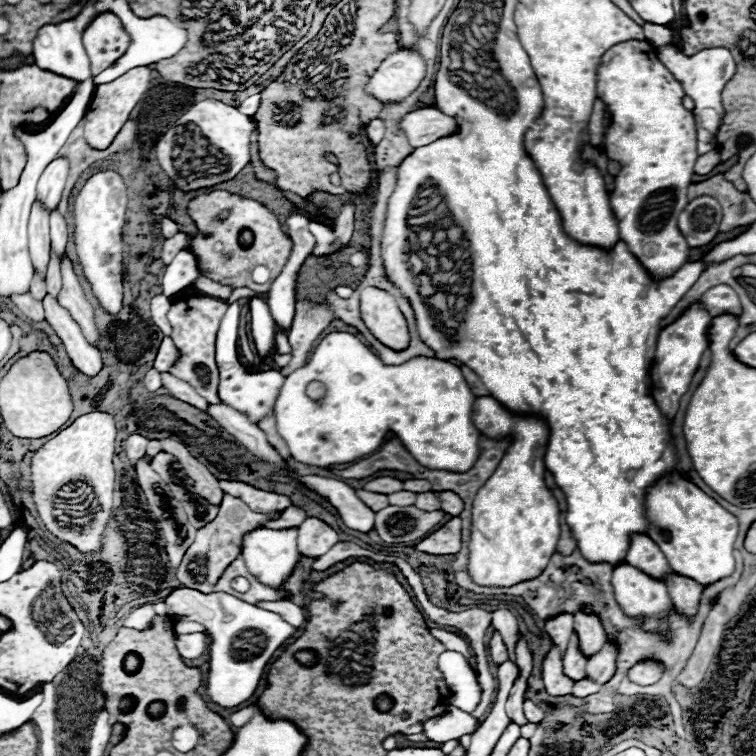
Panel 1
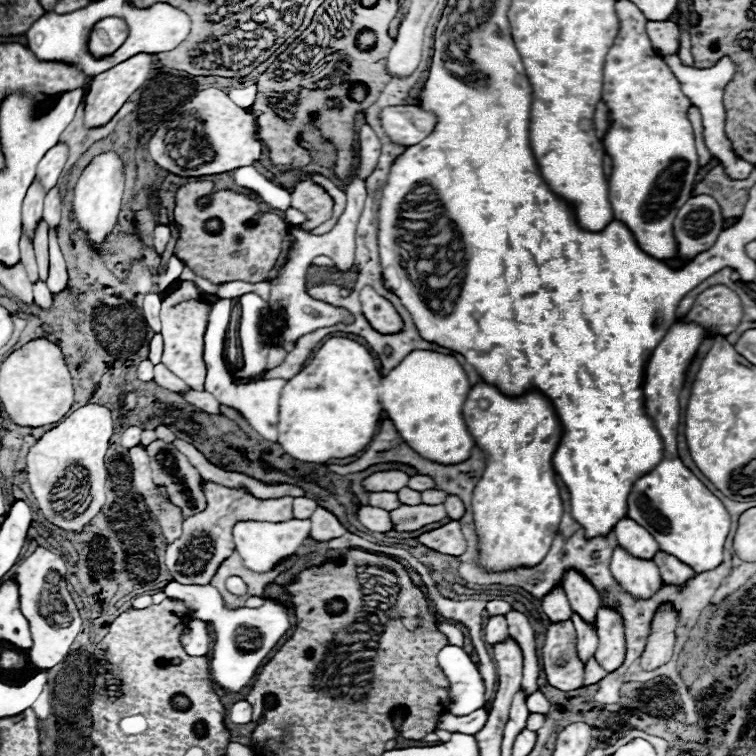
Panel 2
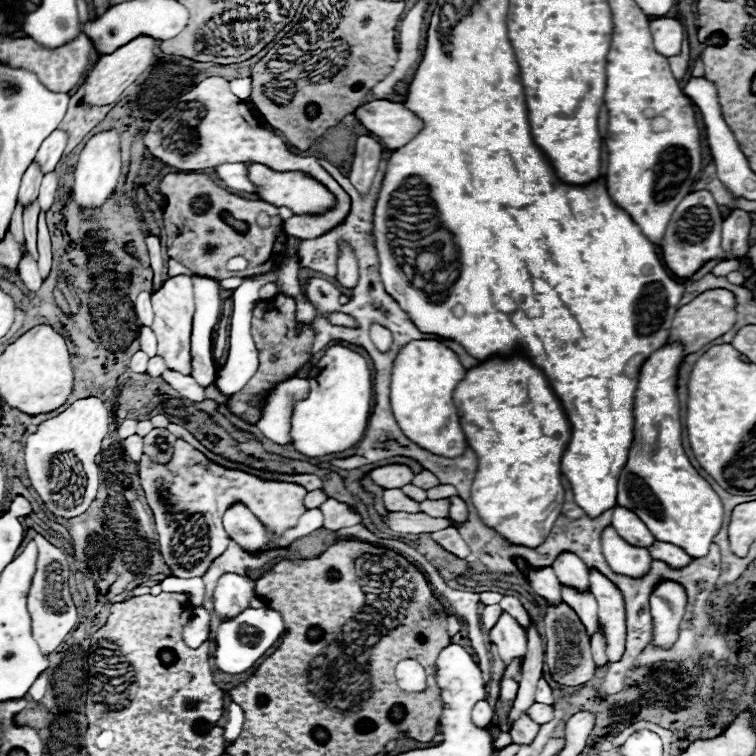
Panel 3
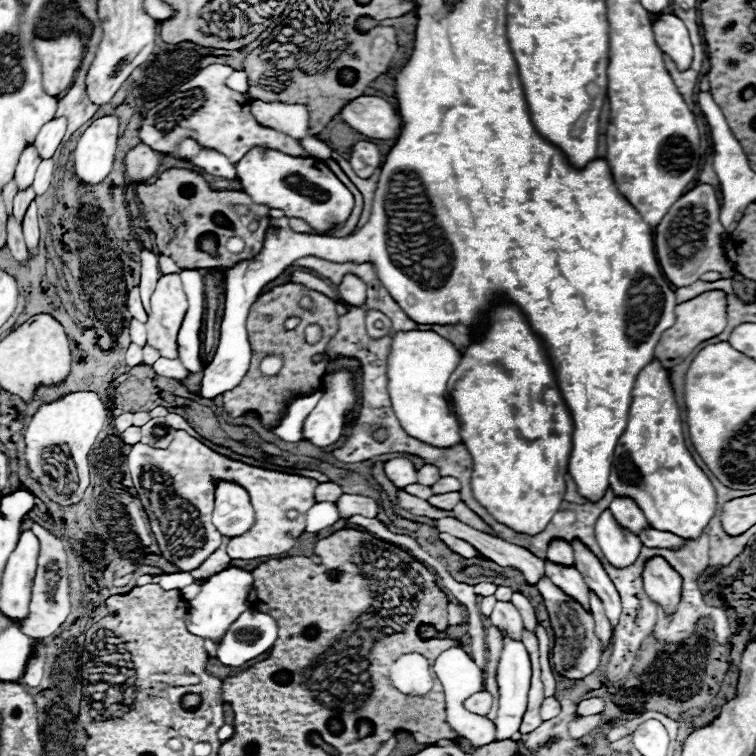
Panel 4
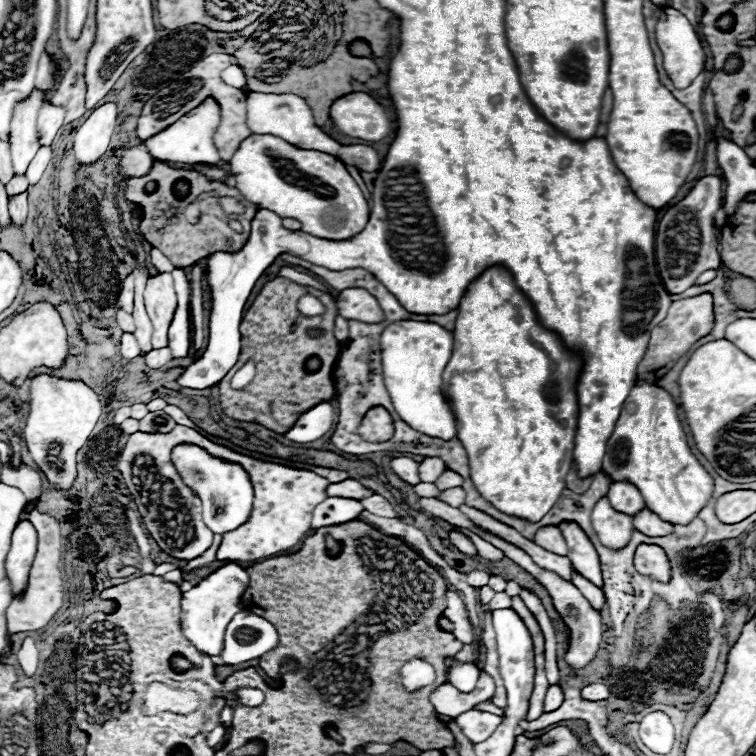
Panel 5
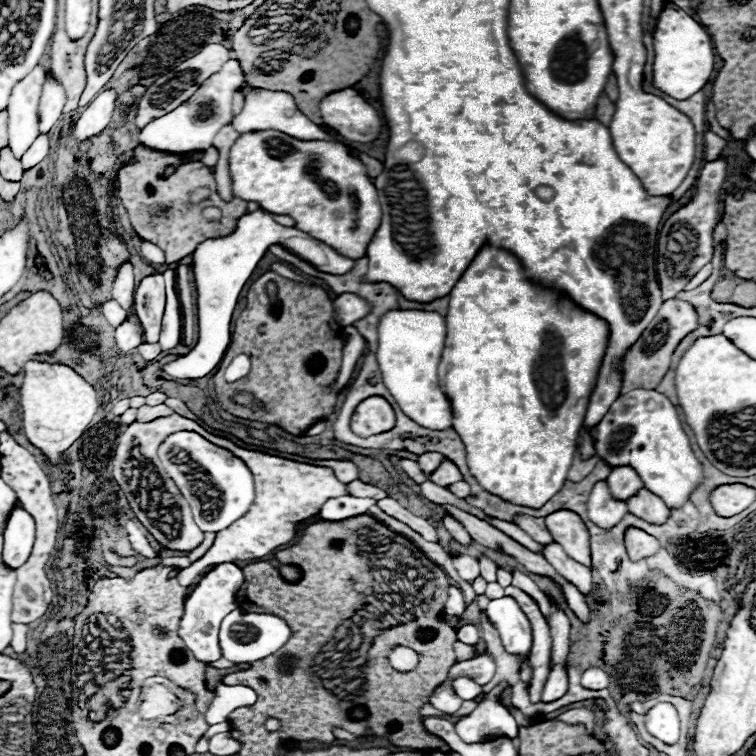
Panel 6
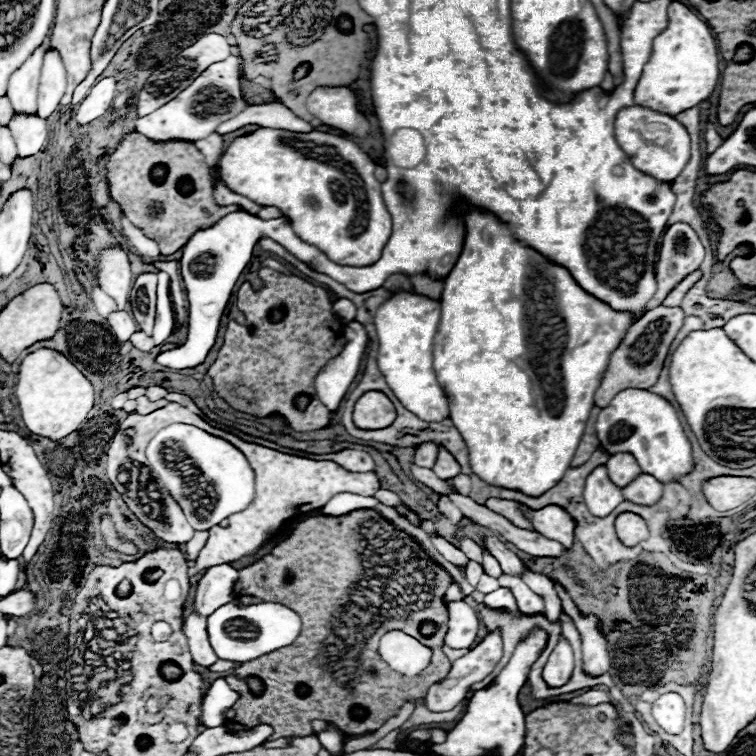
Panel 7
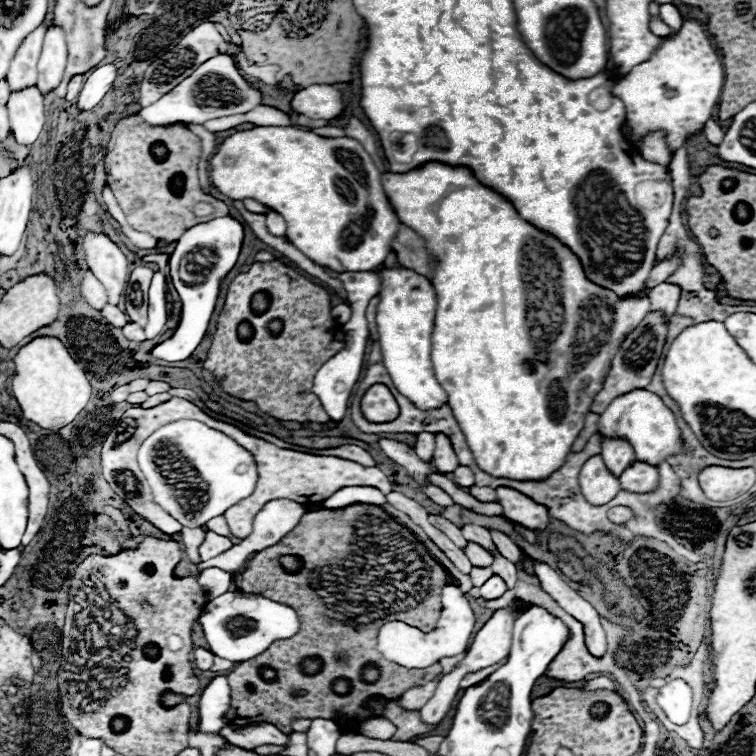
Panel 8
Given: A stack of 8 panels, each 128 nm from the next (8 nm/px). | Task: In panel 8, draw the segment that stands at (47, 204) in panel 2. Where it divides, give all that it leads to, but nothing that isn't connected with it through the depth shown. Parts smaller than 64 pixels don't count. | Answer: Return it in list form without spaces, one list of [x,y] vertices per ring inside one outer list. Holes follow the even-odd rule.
[[[36,86],[12,92],[8,98],[8,114],[10,114],[10,128],[20,144],[32,144],[46,122],[42,94]]]

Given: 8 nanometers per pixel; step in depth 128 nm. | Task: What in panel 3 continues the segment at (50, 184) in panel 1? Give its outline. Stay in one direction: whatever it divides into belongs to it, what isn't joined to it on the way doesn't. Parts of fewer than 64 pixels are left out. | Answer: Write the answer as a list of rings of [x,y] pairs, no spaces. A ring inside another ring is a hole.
[[[56,128],[40,146],[40,150],[36,152],[36,162],[40,164],[40,170],[46,174],[46,172],[52,172],[56,168],[56,164],[60,162],[62,154],[64,154],[64,148],[66,148],[66,132]]]

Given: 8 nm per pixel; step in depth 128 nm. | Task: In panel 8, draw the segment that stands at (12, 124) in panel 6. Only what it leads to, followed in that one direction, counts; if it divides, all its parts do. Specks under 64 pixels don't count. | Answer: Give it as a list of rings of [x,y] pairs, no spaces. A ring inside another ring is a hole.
[[[40,24],[36,30],[32,30],[24,42],[20,44],[20,48],[16,50],[12,62],[10,62],[10,70],[6,74],[10,90],[20,90],[20,86],[34,86],[38,80],[38,58],[40,58],[40,50],[42,50],[42,40],[44,40],[44,32],[46,32],[46,24]]]

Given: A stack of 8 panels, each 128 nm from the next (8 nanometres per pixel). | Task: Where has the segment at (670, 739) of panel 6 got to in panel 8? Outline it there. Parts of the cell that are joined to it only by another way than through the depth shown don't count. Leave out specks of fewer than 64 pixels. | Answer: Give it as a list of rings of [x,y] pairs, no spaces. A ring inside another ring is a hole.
[[[674,678],[658,692],[658,706],[674,724],[686,724],[692,710],[692,688],[682,680]]]

